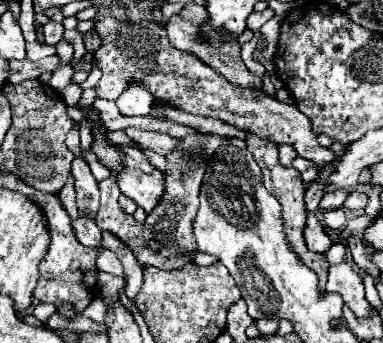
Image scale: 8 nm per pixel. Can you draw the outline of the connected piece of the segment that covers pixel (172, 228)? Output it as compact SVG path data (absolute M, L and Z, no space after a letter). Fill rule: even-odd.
M188 135L180 139L178 149L168 155L168 169L166 169L166 195L160 199L156 211L152 211L146 217L146 223L140 225L136 219L120 209L118 203L118 185L114 179L100 181L100 209L96 213L96 225L102 231L110 231L116 237L120 237L136 255L136 259L144 265L154 265L158 269L178 269L186 261L192 259L192 253L196 251L194 235L192 235L192 221L198 211L198 191L204 177L206 161L212 157L212 153L224 145L226 139L220 135Z

